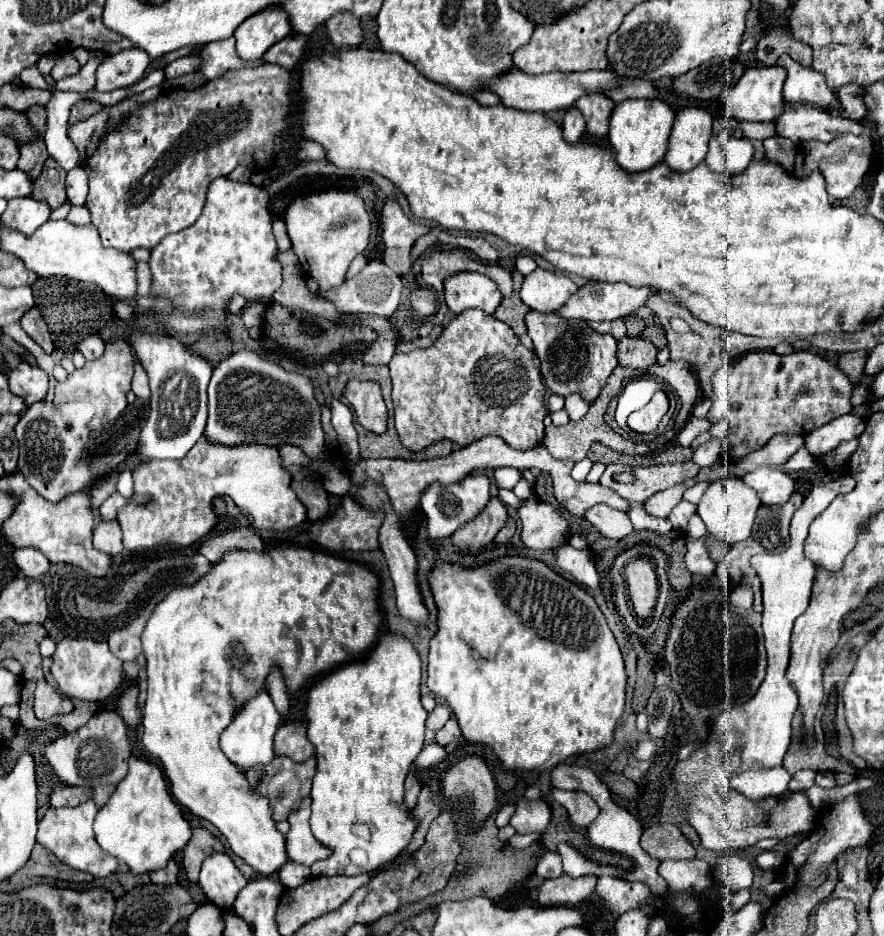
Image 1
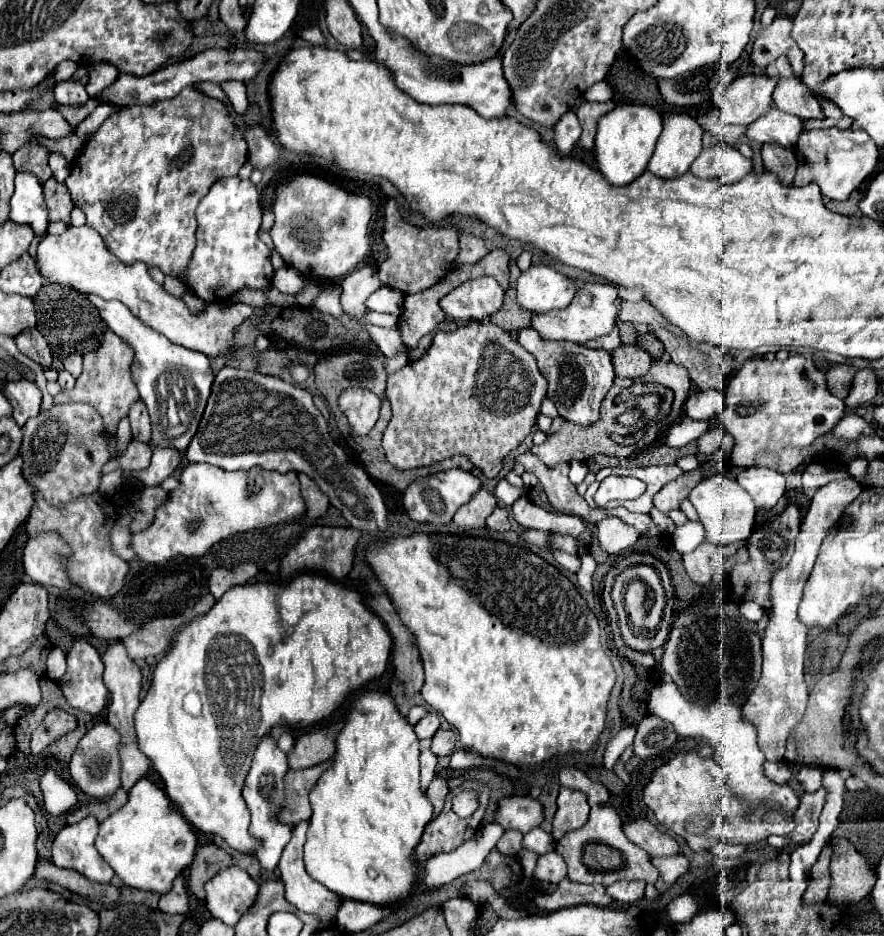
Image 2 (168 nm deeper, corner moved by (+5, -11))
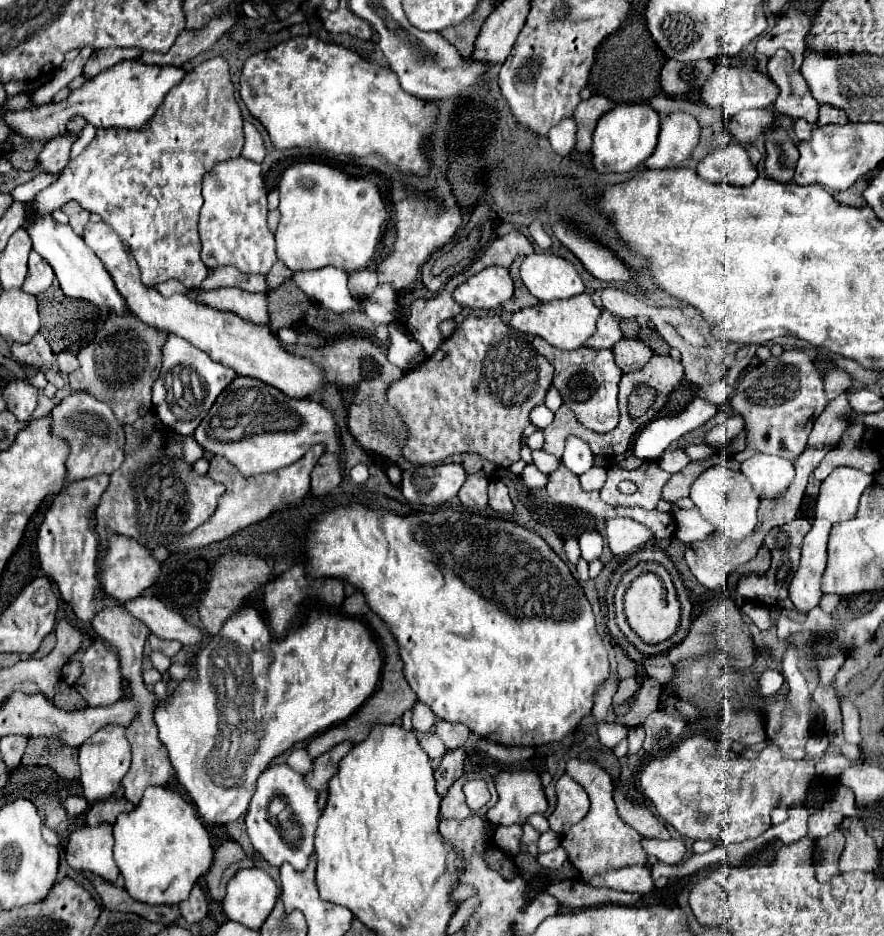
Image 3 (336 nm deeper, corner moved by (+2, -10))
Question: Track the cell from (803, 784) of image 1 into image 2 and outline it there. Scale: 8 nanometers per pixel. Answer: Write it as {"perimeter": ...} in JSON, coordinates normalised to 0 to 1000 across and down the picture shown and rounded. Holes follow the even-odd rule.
{"perimeter":[[[911,818],[902,827],[902,835],[906,835],[913,846],[922,846],[931,842],[931,823],[924,818]]]}

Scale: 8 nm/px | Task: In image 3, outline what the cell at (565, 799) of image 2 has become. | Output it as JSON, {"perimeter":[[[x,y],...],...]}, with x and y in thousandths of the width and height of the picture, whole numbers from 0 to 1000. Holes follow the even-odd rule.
{"perimeter":[[[636,828],[631,832],[629,849],[631,849],[631,860],[627,869],[620,873],[620,877],[624,888],[629,888],[631,892],[638,892],[647,881],[652,881],[665,869],[667,856],[661,841],[656,841],[643,828]]]}

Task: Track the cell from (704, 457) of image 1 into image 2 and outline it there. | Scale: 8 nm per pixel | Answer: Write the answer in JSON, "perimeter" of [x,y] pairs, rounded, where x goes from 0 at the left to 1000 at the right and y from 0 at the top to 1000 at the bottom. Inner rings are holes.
{"perimeter":[[[807,457],[807,459],[800,459],[793,468],[791,468],[791,483],[793,485],[807,485],[813,474],[816,474],[816,468],[820,464],[820,457]]]}

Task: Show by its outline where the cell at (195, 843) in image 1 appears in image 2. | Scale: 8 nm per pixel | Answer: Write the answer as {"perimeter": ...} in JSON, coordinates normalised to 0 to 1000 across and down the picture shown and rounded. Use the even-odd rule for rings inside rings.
{"perimeter":[[[234,902],[227,904],[221,912],[221,919],[214,927],[214,951],[223,957],[223,959],[232,959],[232,942],[239,940],[248,929],[255,929],[264,925],[264,917],[250,908],[243,902]]]}

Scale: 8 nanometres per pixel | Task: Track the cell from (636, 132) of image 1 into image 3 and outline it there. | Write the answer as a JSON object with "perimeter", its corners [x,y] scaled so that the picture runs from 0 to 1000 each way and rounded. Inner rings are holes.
{"perimeter":[[[697,112],[681,123],[672,140],[670,174],[679,185],[710,185],[722,181],[742,159],[747,142],[747,125],[735,112]]]}

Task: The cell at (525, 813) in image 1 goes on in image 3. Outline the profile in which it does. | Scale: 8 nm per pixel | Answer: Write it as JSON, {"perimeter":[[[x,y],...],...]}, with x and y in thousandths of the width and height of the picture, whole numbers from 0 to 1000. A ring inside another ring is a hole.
{"perimeter":[[[568,824],[559,830],[563,858],[552,864],[557,881],[595,881],[600,871],[618,869],[620,856],[611,830],[602,824]]]}

